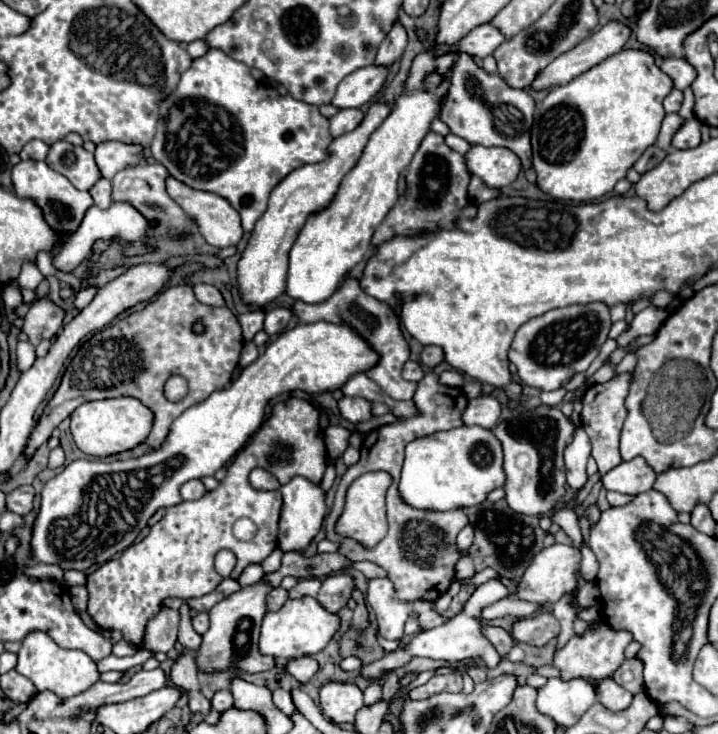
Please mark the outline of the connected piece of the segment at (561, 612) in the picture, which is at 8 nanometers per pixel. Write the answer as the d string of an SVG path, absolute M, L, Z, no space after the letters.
M566 595L562 597L552 613L556 615L556 619L560 621L560 635L558 635L558 647L564 647L568 643L568 639L574 635L574 619L576 619L576 611L570 607L570 601L572 601L572 595Z

